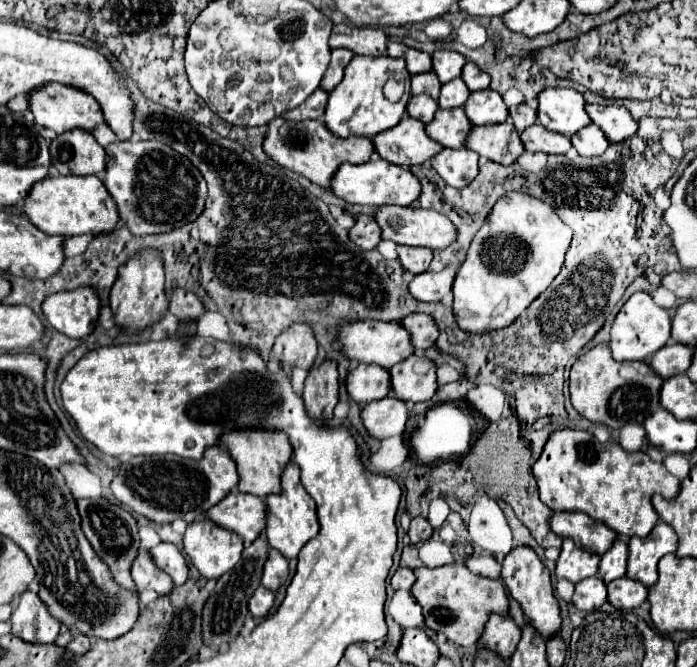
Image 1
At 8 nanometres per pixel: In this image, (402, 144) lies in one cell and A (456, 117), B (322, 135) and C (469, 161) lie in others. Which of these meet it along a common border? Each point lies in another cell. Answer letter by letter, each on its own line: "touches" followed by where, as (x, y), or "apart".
A: touches (431, 138)
B: touches (372, 144)
C: touches (436, 155)

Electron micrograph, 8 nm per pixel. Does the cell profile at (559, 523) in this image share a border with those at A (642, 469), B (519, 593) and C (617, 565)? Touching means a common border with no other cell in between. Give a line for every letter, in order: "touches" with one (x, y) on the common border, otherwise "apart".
A: touches (589, 517)
B: apart
C: touches (609, 546)

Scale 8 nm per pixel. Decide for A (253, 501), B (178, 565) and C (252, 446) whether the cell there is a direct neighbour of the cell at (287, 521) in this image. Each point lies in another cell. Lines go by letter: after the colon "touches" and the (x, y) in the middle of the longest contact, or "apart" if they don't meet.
A: touches (266, 515)
B: apart
C: touches (280, 482)

